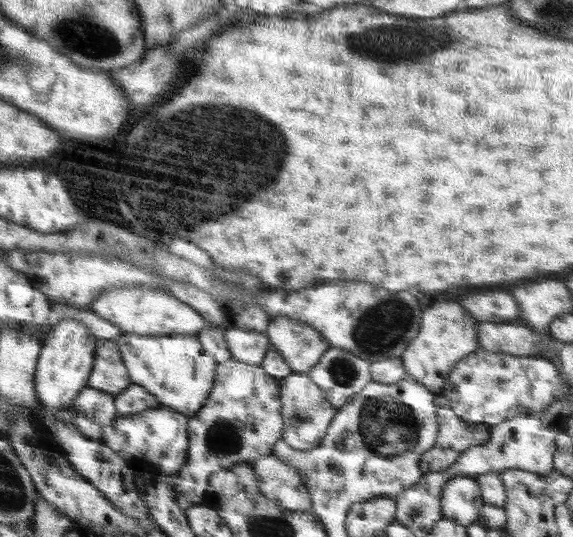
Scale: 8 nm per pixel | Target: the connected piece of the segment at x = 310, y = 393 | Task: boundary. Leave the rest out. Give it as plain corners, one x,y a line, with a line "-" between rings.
292,373
289,377
280,379
279,385
284,428
281,440
296,450
310,450
321,445
324,434
335,417
335,407
326,400
308,374

